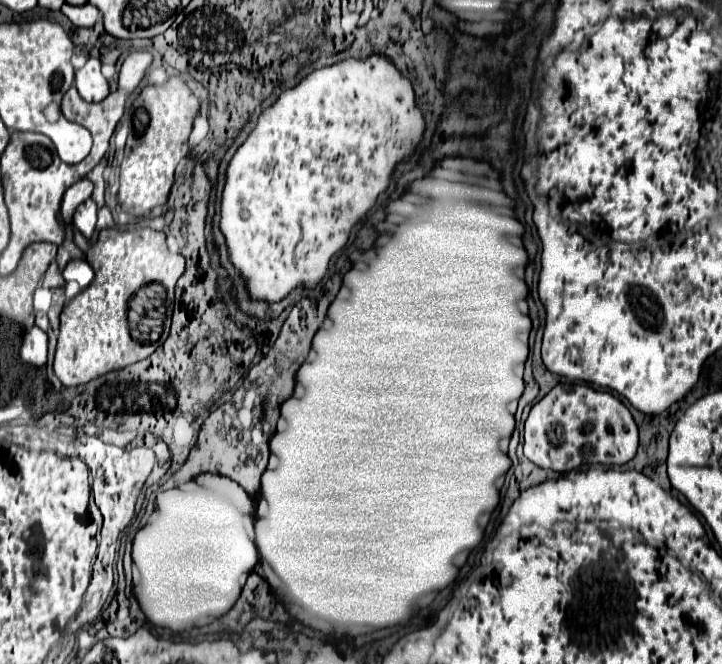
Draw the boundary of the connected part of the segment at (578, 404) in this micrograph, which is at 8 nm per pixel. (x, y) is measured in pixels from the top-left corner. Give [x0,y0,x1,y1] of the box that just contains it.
[524,383,638,473]

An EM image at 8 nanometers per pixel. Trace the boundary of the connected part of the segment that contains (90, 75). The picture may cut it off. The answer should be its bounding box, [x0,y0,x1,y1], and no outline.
[76,59,108,101]

